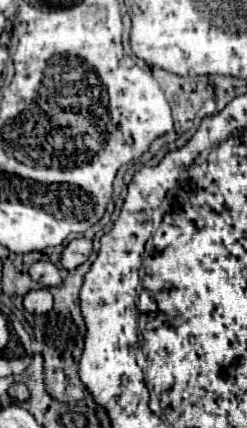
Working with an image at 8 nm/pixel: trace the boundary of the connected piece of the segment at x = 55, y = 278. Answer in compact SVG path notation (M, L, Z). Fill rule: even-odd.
M36 261L34 265L30 265L28 273L42 287L54 287L54 285L62 283L62 269L48 261Z

